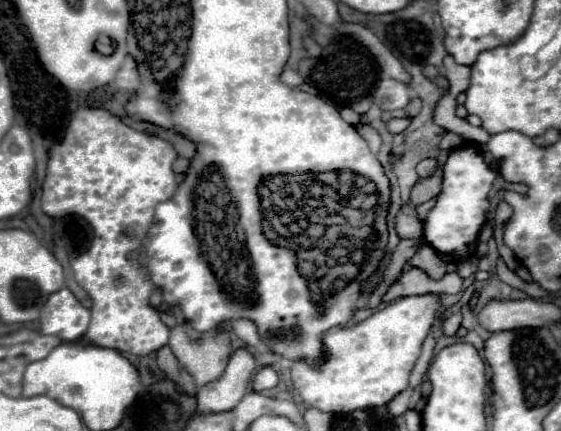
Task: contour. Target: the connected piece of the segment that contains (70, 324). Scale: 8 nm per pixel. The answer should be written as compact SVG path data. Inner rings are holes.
M61 289L47 299L39 323L45 335L57 335L61 341L79 341L89 325L89 309L69 289Z

